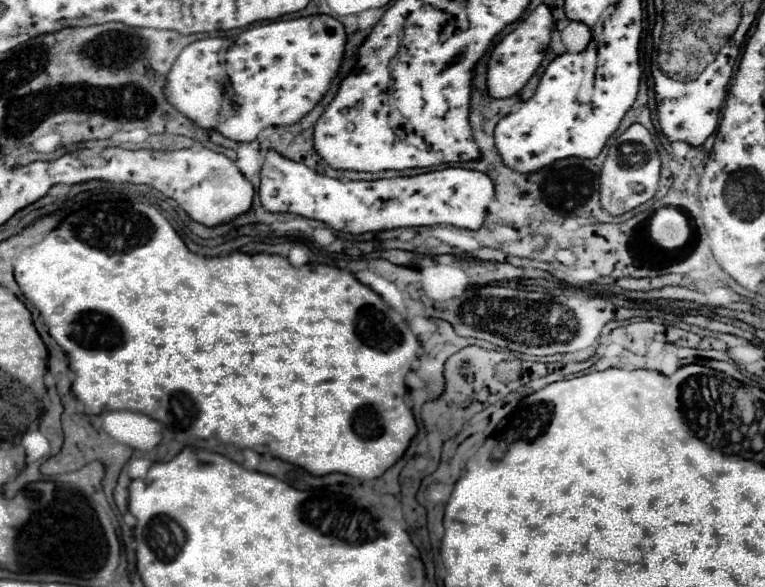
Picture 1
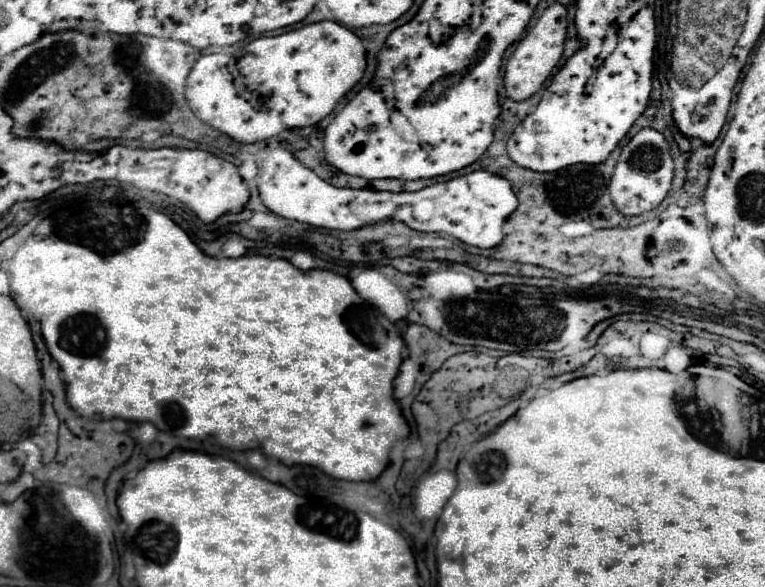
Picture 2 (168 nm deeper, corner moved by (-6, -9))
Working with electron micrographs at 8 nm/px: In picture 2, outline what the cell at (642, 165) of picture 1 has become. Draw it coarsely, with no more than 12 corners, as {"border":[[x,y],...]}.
{"border":[[644,128],[608,186],[624,216],[654,210],[671,189],[666,138]]}

